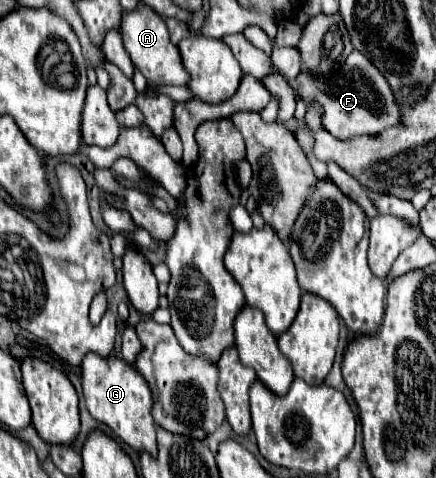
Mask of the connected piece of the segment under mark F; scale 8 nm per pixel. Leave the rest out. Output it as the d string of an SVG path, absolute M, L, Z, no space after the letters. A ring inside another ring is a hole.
M356 49L350 61L346 61L344 67L330 71L330 75L322 77L314 71L300 71L292 81L288 79L288 83L300 101L304 101L306 105L316 101L322 107L322 125L338 139L352 139L356 135L376 135L384 129L400 125L402 113L394 103L394 95L388 81L376 69L376 65Z

